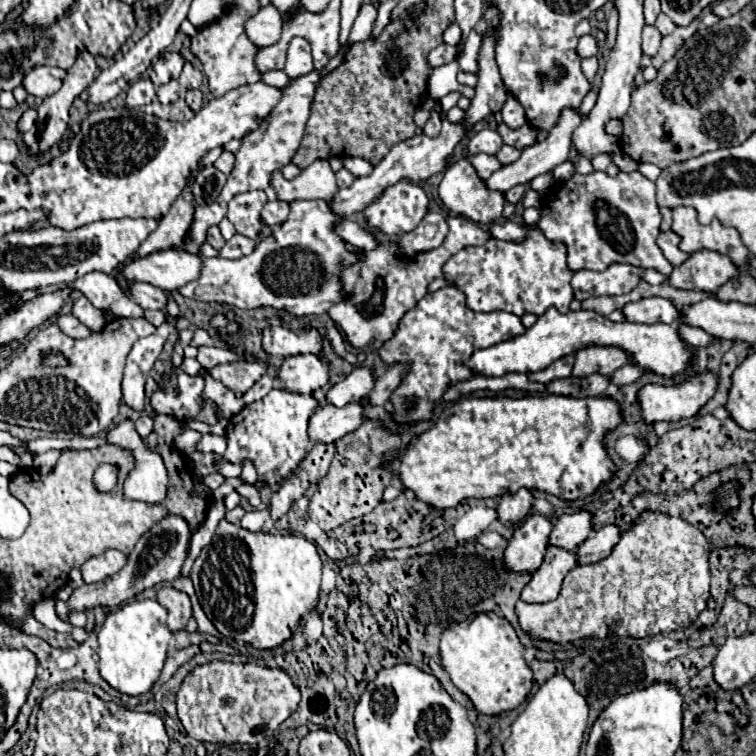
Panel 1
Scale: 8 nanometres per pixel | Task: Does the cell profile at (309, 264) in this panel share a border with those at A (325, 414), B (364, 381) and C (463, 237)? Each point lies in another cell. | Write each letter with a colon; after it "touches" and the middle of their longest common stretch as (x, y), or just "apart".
A: apart
B: apart
C: touches (338, 275)

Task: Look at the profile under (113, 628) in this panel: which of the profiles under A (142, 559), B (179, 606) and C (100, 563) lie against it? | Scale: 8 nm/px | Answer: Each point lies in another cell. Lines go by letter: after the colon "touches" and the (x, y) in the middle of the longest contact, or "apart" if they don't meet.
A: touches (123, 604)
B: touches (166, 614)
C: apart

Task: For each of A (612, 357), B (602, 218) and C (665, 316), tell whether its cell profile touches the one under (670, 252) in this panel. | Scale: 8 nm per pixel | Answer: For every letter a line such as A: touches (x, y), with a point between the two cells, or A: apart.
A: apart
B: touches (661, 251)
C: apart

